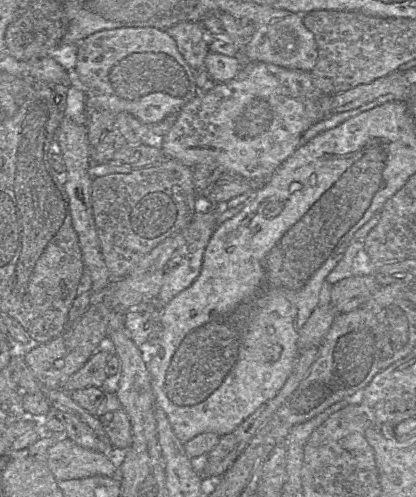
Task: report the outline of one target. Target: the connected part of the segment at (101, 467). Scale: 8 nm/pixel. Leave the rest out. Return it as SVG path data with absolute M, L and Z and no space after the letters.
M69 438L48 449L46 464L57 481L95 475L118 477L118 461L114 456L82 447Z

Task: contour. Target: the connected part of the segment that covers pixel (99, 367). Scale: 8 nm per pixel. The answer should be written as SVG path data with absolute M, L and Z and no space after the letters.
M96 350L88 361L73 374L63 387L63 391L71 393L91 386L100 387L108 377L106 373L107 359L111 353Z

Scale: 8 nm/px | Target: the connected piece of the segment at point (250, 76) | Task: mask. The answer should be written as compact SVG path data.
M250 62L240 68L234 78L226 82L216 83L216 85L207 92L198 93L179 111L176 121L162 140L162 152L167 157L166 159L178 160L191 169L198 164L215 164L220 168L222 175L225 177L244 179L269 177L272 172L301 145L303 133L312 125L323 120L319 119L319 108L321 106L321 100L326 96L327 95L314 84L311 72L288 69L263 62Z

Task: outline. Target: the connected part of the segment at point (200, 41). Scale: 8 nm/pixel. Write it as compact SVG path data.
M180 22L166 32L174 39L179 52L193 70L204 66L211 35L200 22Z

